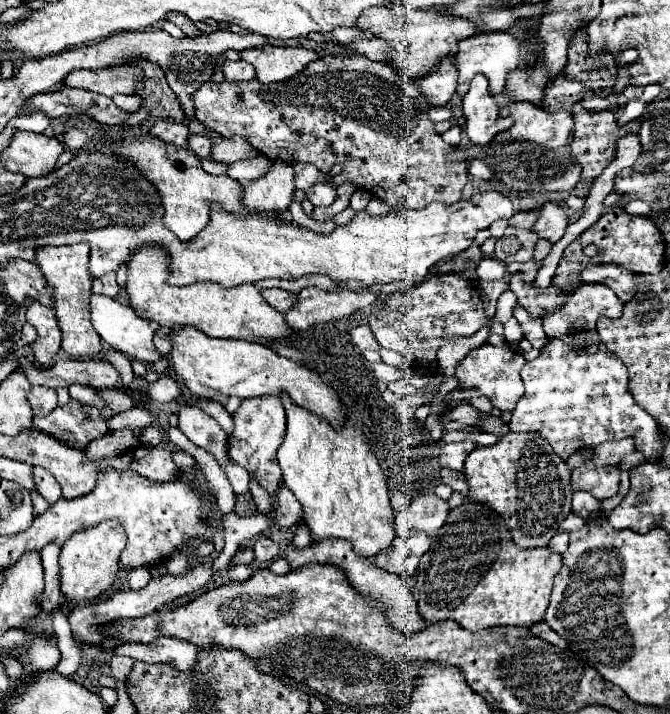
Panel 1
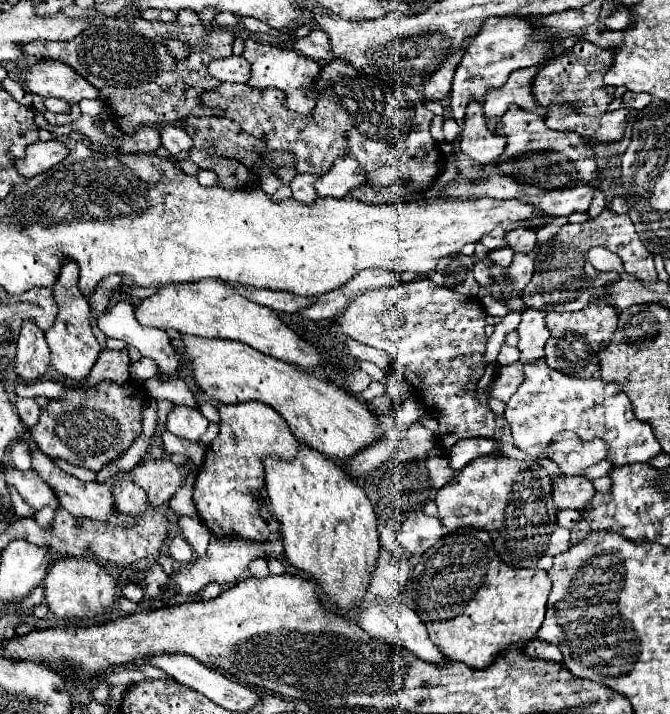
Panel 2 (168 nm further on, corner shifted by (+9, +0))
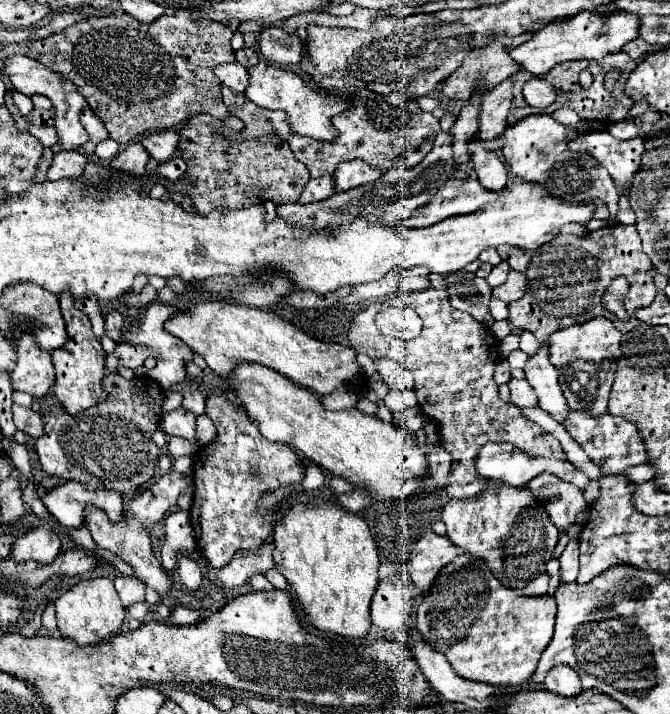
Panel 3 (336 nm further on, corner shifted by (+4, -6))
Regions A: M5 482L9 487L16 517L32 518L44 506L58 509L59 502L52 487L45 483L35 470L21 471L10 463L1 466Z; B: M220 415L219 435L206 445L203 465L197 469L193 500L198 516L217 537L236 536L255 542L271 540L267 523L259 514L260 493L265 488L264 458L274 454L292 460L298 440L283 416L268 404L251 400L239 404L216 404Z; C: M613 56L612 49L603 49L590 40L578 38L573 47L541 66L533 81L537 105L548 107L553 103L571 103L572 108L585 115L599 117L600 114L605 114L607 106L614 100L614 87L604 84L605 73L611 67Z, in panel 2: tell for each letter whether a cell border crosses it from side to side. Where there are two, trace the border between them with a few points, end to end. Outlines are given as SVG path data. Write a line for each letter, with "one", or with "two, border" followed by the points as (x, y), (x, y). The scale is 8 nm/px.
A: two, border (9, 487), (11, 486), (35, 511)
B: one
C: one

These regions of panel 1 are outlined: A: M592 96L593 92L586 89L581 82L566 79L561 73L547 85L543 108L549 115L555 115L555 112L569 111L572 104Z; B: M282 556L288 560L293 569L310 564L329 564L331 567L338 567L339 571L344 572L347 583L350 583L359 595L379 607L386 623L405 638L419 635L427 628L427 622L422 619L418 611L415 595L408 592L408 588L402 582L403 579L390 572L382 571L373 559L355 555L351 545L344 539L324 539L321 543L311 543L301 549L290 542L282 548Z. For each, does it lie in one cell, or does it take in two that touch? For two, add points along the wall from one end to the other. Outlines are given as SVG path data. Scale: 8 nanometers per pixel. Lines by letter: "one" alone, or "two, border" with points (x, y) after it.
A: one
B: one

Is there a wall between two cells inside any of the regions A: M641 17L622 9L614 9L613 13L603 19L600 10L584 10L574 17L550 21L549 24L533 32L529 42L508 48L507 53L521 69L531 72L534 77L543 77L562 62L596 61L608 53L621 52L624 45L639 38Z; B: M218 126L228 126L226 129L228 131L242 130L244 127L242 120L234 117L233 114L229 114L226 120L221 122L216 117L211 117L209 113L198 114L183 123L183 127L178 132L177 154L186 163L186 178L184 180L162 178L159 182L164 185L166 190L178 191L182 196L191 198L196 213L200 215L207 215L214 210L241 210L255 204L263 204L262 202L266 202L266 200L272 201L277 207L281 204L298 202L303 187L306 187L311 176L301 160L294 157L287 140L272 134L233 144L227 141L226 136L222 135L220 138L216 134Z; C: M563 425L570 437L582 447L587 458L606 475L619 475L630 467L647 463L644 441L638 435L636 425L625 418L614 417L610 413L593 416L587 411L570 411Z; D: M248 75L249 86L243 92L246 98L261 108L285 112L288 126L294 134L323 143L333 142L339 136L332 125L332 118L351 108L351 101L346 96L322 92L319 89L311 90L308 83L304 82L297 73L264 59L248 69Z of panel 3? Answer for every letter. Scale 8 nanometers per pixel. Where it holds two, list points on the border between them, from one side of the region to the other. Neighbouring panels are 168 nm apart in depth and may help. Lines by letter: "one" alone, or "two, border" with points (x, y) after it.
A: one
B: one
C: one
D: one

